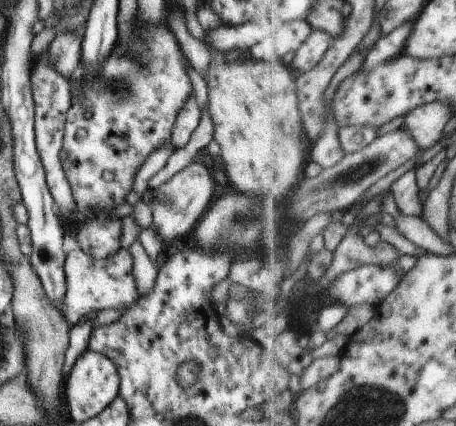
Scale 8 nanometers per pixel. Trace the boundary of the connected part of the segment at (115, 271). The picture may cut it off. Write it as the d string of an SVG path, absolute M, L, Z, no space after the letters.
M81 248L70 251L65 260L65 277L67 293L62 313L70 326L74 326L84 315L98 314L105 310L127 310L139 299L129 249L120 248L115 255L104 259L91 257Z

